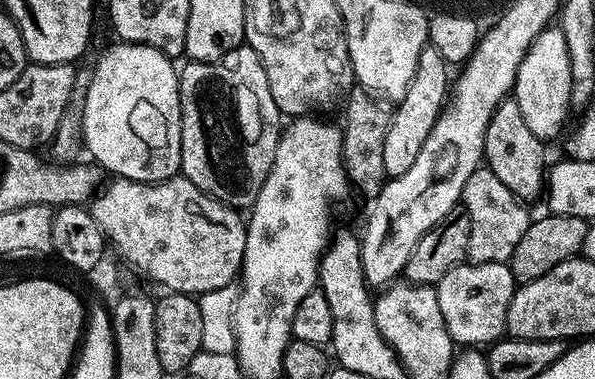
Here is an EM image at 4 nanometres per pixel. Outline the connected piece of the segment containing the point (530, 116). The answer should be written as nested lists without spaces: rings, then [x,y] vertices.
[[[558,25],[544,29],[533,41],[529,53],[521,61],[517,69],[517,77],[513,88],[513,98],[521,108],[523,120],[527,122],[533,137],[544,141],[562,136],[563,122],[567,119],[567,111],[571,106],[571,74],[569,73],[569,49],[565,41],[565,33]]]

